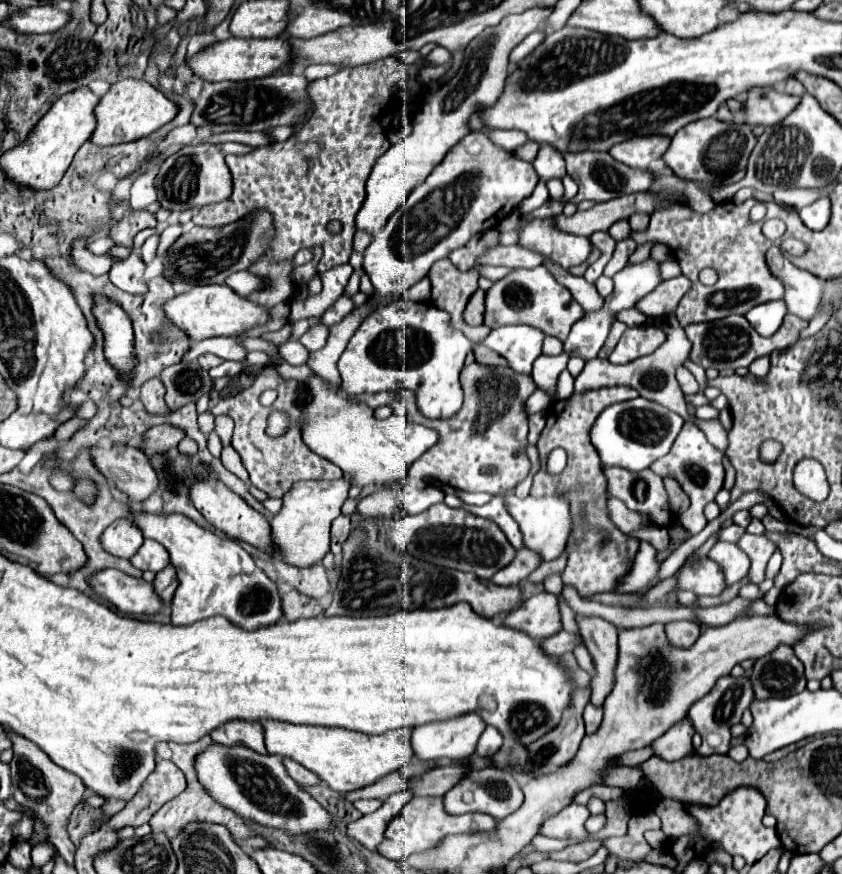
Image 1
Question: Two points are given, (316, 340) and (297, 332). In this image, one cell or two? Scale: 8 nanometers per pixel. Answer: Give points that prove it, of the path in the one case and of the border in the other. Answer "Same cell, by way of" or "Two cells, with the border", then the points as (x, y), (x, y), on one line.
Two cells, with the border (299, 340), (306, 332), (308, 332), (308, 330), (310, 330), (310, 328), (318, 326), (321, 323)

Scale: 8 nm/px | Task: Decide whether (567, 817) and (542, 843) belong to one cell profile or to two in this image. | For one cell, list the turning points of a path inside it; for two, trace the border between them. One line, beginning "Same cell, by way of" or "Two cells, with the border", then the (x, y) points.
Two cells, with the border (539, 833), (541, 835), (547, 836), (548, 838), (576, 842)

